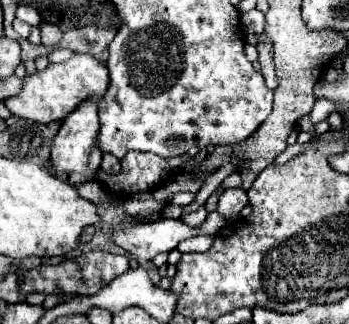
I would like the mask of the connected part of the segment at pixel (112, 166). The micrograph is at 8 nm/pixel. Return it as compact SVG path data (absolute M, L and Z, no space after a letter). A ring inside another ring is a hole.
M101 96L87 98L85 102L81 102L69 114L69 118L63 120L63 124L53 140L51 162L55 166L55 176L63 182L69 182L71 186L93 180L99 164L101 164L101 170L105 170L109 174L119 172L119 160L113 158L113 154L103 154L103 162L101 162L101 148L95 146L97 144L97 130L99 130L99 104L101 104Z

